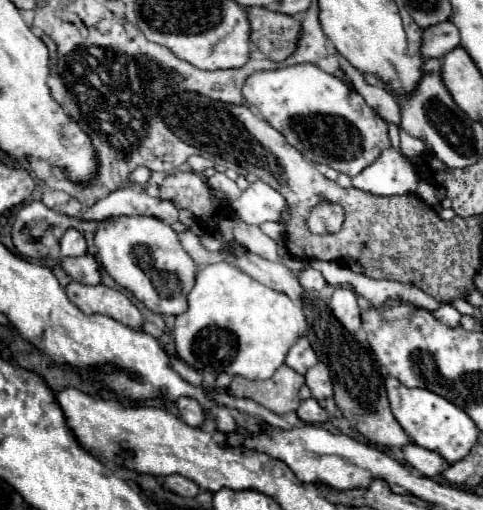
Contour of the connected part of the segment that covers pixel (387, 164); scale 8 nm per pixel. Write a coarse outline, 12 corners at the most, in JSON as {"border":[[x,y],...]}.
{"border":[[386,149],[352,179],[372,195],[416,193],[406,157]]}

